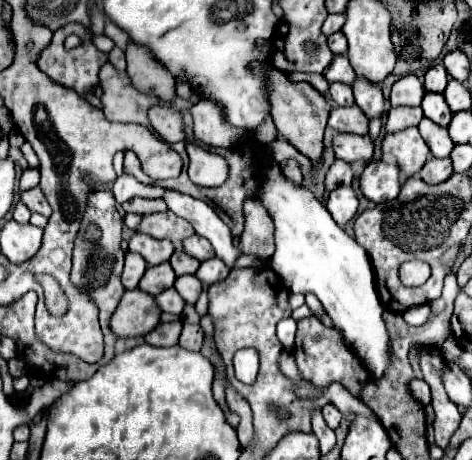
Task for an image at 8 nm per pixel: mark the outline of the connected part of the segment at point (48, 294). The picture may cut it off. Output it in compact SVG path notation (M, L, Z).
M37 276L37 280L41 282L41 286L43 286L43 290L45 290L45 302L47 302L47 306L51 308L49 312L51 312L51 314L63 314L63 312L67 310L67 302L65 302L65 296L63 296L61 286L59 286L51 276L49 276L49 278Z

